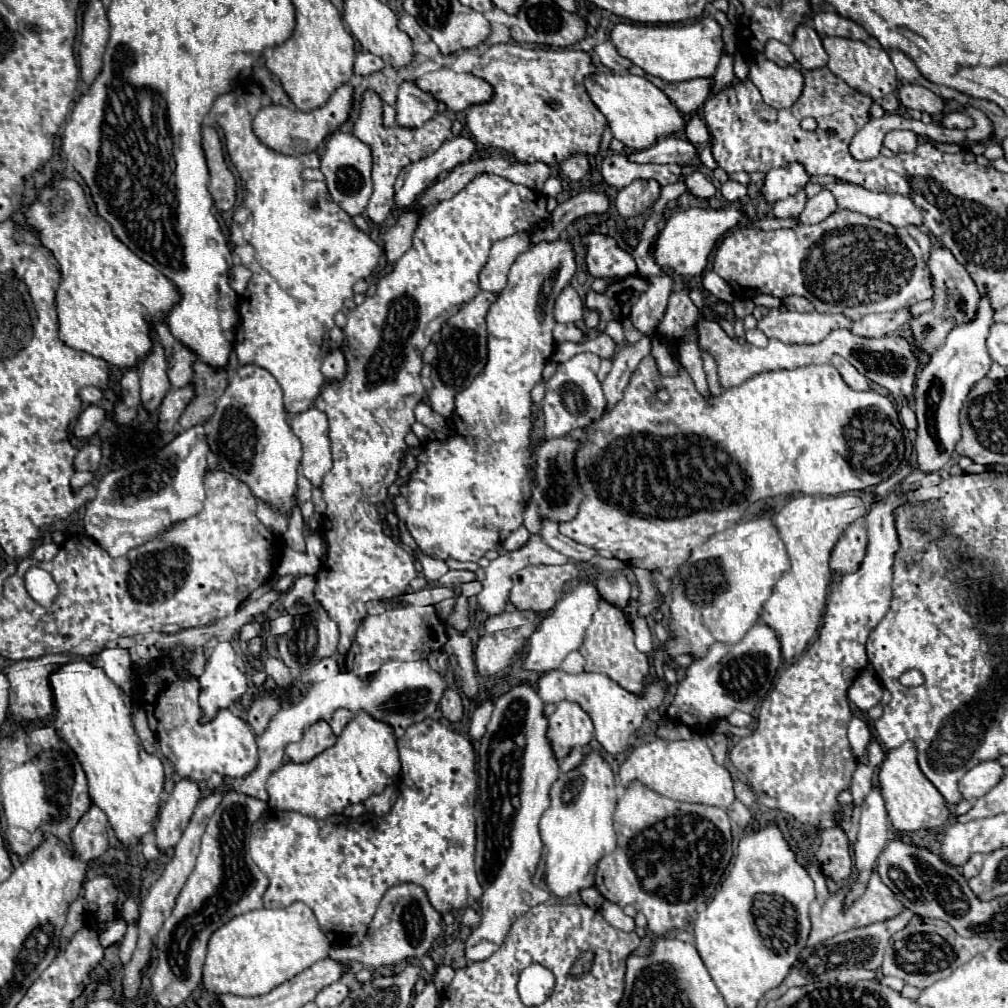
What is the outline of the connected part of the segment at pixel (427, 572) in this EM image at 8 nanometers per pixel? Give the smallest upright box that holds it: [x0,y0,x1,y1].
[415,549,449,581]

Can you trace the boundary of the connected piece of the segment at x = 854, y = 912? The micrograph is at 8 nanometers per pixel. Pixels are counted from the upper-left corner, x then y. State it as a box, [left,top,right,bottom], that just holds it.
[807,867,903,947]

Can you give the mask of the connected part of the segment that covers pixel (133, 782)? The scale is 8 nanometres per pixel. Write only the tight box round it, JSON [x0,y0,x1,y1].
[50,657,165,847]

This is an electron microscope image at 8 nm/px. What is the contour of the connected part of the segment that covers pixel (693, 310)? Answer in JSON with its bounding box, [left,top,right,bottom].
[659,289,701,339]

